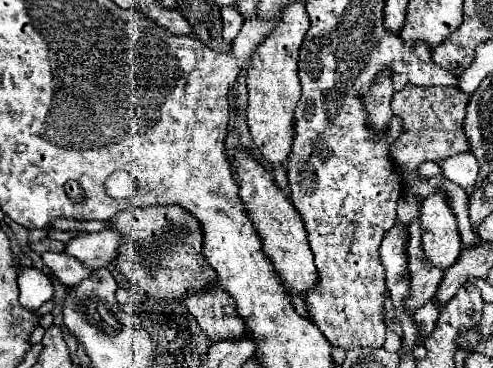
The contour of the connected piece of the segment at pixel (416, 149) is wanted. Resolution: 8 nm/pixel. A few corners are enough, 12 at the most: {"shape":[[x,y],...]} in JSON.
{"shape":[[406,86],[396,170],[470,150],[458,88]]}

